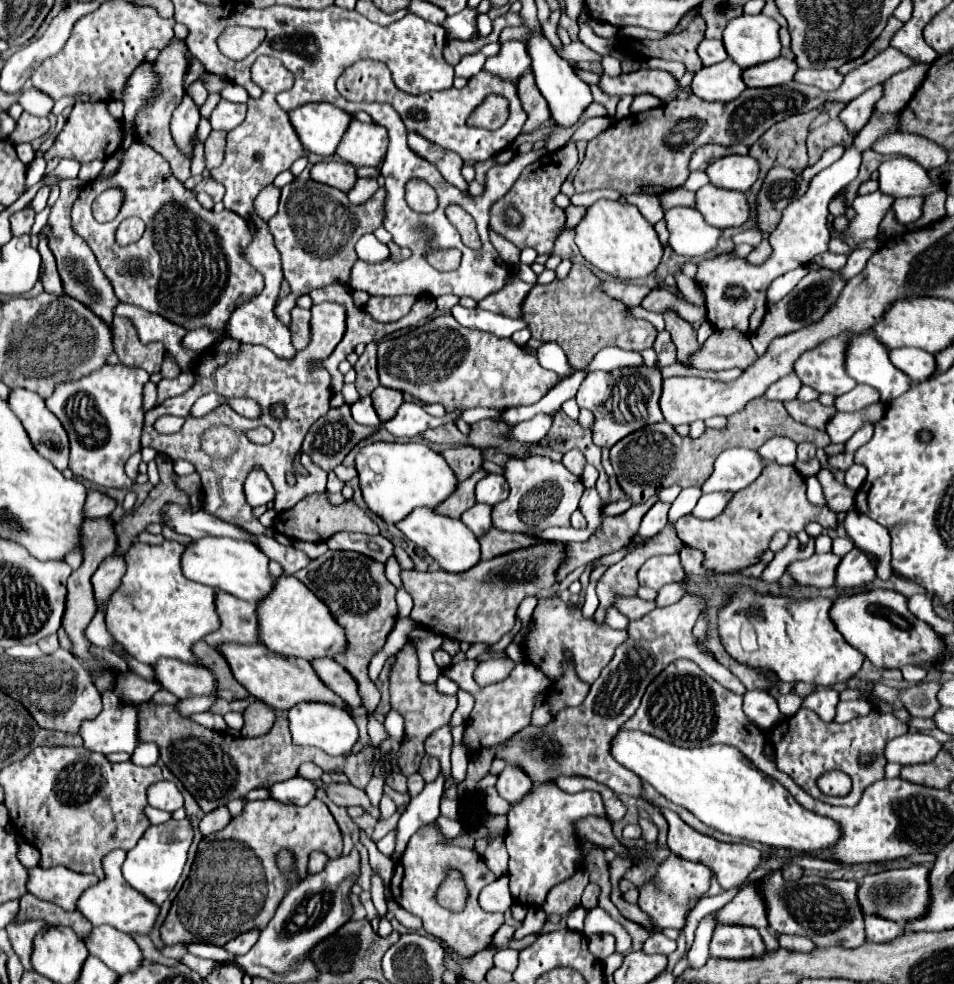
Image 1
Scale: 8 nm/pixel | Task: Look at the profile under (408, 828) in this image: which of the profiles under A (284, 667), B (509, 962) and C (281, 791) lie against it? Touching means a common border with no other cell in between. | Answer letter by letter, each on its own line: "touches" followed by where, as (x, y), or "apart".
A: apart
B: apart
C: apart

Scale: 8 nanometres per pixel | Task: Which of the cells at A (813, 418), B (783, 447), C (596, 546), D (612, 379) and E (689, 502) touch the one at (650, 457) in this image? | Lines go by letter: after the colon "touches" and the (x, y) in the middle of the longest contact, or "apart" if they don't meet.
A: touches (799, 421)
B: touches (777, 436)
C: touches (645, 500)
D: touches (635, 431)
E: touches (692, 486)

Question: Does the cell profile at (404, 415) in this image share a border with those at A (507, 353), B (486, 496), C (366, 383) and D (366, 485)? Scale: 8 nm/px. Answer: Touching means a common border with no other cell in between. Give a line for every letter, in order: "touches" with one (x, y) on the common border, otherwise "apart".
A: touches (417, 401)
B: apart
C: apart
D: touches (408, 439)

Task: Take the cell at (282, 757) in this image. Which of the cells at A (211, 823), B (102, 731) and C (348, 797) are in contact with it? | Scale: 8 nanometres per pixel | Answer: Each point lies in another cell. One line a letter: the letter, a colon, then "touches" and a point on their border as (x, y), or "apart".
A: touches (215, 809)
B: touches (136, 725)
C: touches (356, 787)

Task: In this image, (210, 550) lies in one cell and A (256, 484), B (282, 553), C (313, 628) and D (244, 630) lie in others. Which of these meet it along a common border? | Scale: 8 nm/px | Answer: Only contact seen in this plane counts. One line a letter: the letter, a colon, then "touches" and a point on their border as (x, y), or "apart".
A: apart
B: touches (260, 550)
C: touches (269, 592)
D: touches (235, 596)

